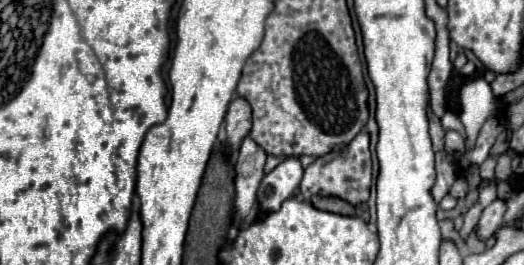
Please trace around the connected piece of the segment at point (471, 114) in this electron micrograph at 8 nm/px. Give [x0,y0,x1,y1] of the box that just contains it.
[460,78,496,146]

